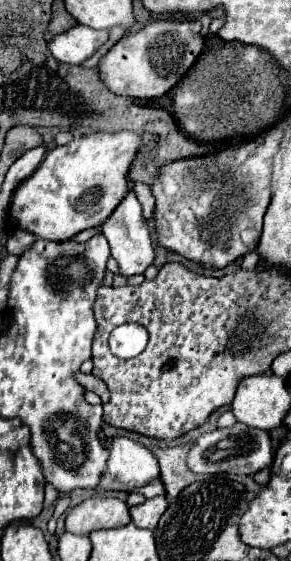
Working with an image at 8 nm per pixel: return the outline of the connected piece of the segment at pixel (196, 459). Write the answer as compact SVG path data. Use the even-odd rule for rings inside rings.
M236 422L230 428L216 428L206 434L202 434L190 448L186 464L194 474L220 474L220 472L232 472L232 474L248 474L254 476L262 468L268 468L272 464L272 444L266 430L250 428L242 422Z

